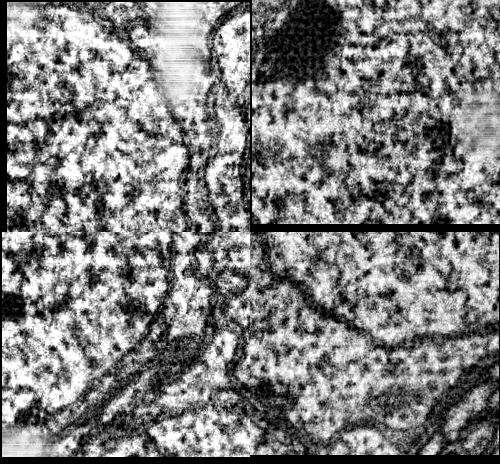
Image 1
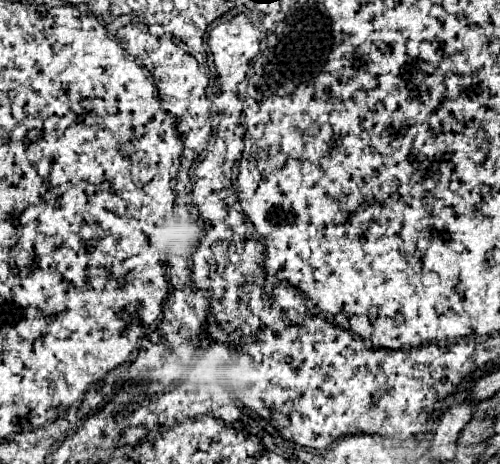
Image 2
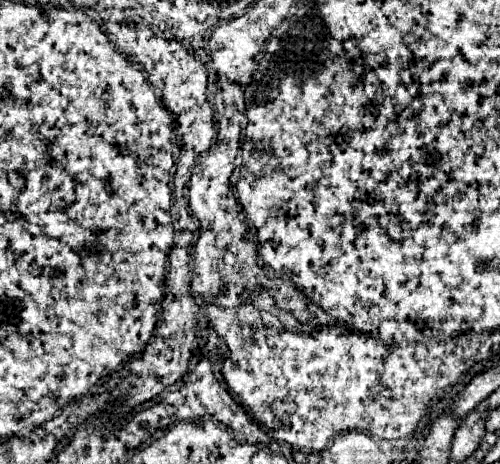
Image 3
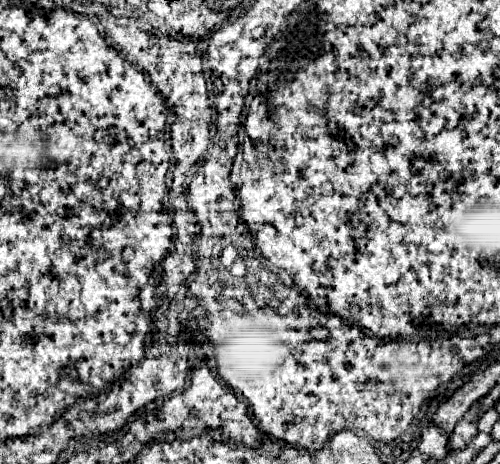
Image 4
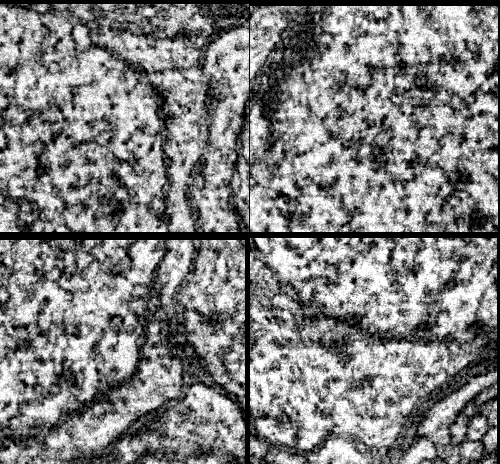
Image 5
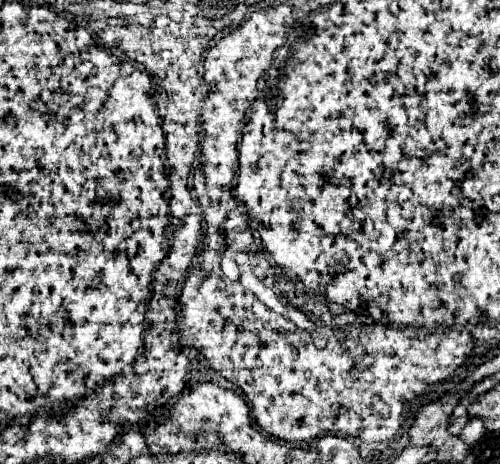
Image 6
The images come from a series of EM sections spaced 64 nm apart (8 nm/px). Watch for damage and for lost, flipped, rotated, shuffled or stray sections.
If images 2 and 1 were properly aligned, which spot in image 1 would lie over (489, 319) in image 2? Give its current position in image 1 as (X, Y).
(487, 310)

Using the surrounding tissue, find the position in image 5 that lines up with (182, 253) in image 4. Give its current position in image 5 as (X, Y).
(177, 261)

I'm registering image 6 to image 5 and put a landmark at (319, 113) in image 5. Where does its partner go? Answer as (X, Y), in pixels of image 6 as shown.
(321, 107)

